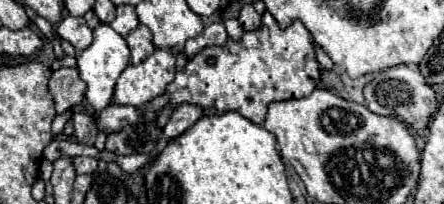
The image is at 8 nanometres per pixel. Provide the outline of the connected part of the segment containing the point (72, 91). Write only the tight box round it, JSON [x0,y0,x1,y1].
[49,68,85,114]

